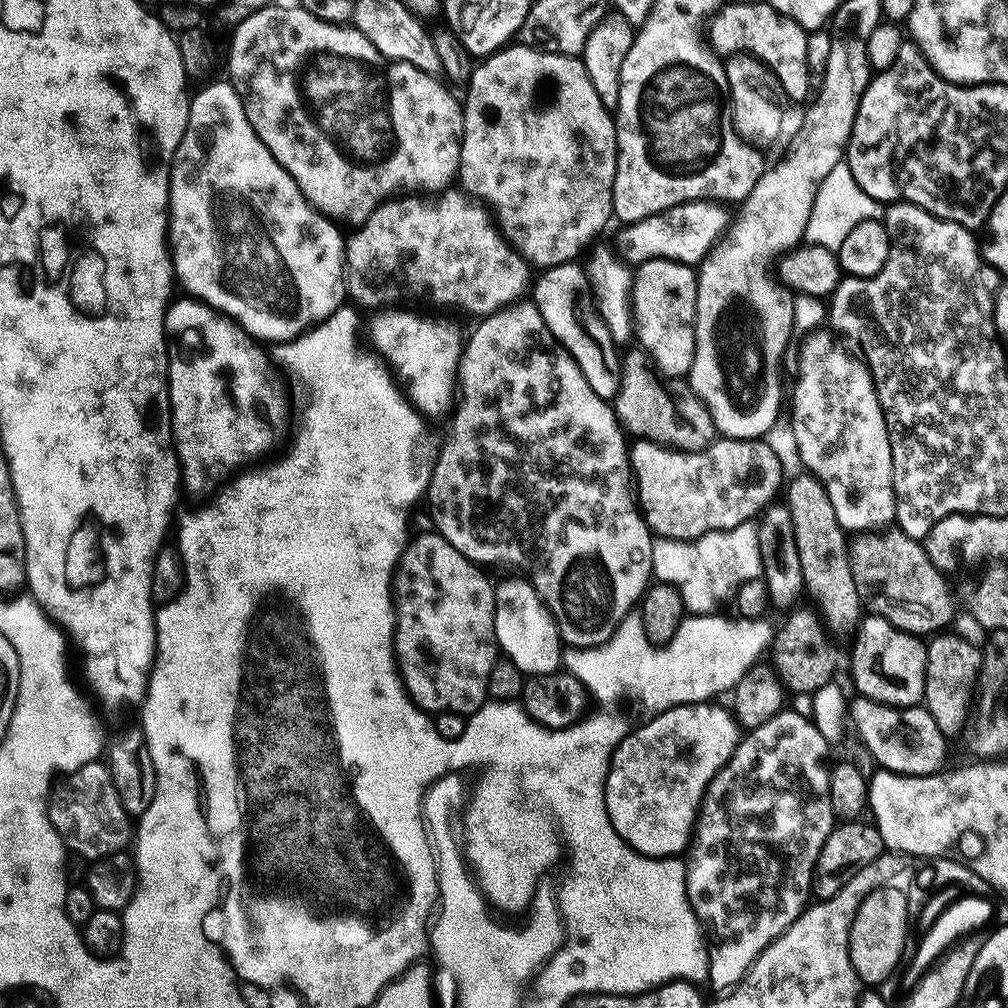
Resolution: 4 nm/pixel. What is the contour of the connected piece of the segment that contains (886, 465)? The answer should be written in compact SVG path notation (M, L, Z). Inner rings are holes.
M815 330L803 337L800 361L796 364L796 385L792 388L792 436L807 471L824 484L838 522L852 534L888 526L896 519L896 495L892 481L892 455L886 418L878 402L872 372L859 355L851 356L836 344L831 331Z

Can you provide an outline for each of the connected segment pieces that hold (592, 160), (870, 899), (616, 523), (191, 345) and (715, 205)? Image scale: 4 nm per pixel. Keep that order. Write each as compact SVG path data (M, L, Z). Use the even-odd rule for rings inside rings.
M516 42L511 46L501 48L499 52L493 52L492 55L483 57L473 67L466 91L468 93L462 96L464 137L460 143L459 187L469 197L479 198L487 205L498 225L501 236L520 253L520 257L527 261L533 269L543 270L559 264L573 263L577 259L576 255L584 247L587 249L593 243L591 240L607 226L608 220L613 219L612 187L616 173L616 121L610 109L602 106L602 98L598 98L598 90L594 90L594 85L590 82L590 74L586 74L583 59L563 56L557 52L546 52L543 48Z
M879 888L867 896L862 906L858 906L858 914L854 914L854 922L850 926L848 949L854 974L858 974L861 985L877 986L901 967L903 947L910 937L909 897L909 893L902 888Z
M521 298L506 308L500 308L489 316L483 317L472 333L467 333L462 344L460 367L458 369L458 403L451 415L452 432L446 446L440 452L440 461L426 476L426 504L432 515L431 527L440 533L458 554L470 558L481 566L488 564L516 564L525 568L527 579L531 580L534 590L544 599L544 605L556 619L561 641L572 644L573 649L590 648L604 644L614 634L629 612L639 605L643 595L653 583L651 550L654 533L644 521L644 514L638 507L634 495L634 477L630 463L630 444L626 433L616 417L616 409L609 401L598 398L578 370L578 362L550 334L538 306L531 299Z
M179 298L173 299L171 303L168 305L168 313L166 314L166 318L164 319L164 332L168 335L168 397L170 398L170 406L172 407L172 443L176 446L176 456L180 460L180 478L182 481L182 488L185 493L188 492L192 496L204 496L207 497L209 494L215 493L217 491L218 485L216 483L219 482L220 479L223 478L227 472L235 473L237 470L235 468L240 468L243 464L248 464L251 460L256 460L259 456L264 456L268 451L271 450L272 447L276 444L276 432L280 432L284 427L288 424L288 396L284 393L284 384L280 381L280 376L278 373L272 369L273 361L270 359L268 361L268 356L263 352L261 345L257 343L257 341L251 336L250 333L245 332L243 328L240 327L239 324L236 323L235 320L229 318L229 316L225 316L224 313L216 311L216 309L211 308L209 304L203 304L198 299L195 298L183 298L184 300L179 300Z
M691 200L688 204L679 204L633 224L623 225L616 236L614 251L629 266L639 266L651 260L699 265L716 241L728 231L730 212L724 208L727 207L720 202Z

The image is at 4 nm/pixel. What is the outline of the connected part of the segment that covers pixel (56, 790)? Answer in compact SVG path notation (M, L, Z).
M107 763L83 764L76 772L67 773L64 780L51 789L47 797L48 817L54 830L64 839L65 849L77 857L91 862L115 856L120 848L130 844L130 817L114 790Z

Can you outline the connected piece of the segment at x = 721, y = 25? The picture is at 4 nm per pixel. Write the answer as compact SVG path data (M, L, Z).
M725 3L724 7L712 17L706 34L712 47L721 57L727 58L733 53L750 53L767 65L777 76L789 101L800 100L807 94L810 79L806 62L808 32L801 24L774 10L768 3Z

